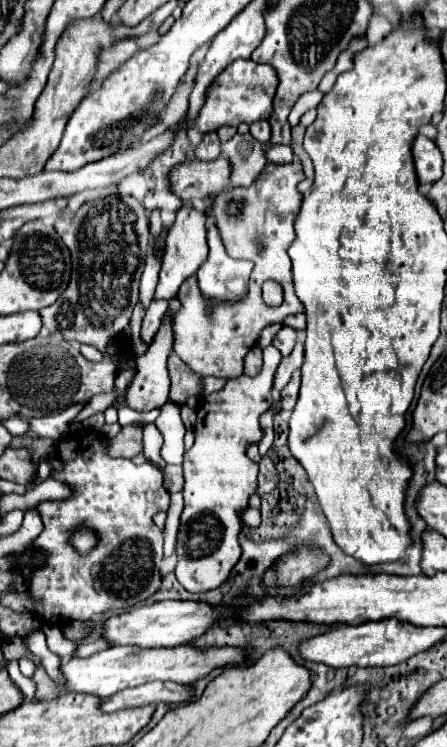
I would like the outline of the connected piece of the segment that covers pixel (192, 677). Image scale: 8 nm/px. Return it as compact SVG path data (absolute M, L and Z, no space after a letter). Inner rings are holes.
M189 645L171 647L171 649L143 649L143 653L127 653L127 649L103 649L85 659L73 657L69 661L61 661L61 673L65 675L65 689L77 693L89 693L95 697L111 697L119 689L137 687L149 681L173 681L173 683L193 683L205 677L215 667L241 663L245 657L243 649L237 647L211 647L211 649L195 649Z

